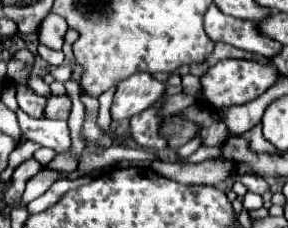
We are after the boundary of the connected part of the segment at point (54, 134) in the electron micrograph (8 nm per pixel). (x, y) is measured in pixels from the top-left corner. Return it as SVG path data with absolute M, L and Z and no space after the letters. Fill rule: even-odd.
M16 111L22 135L26 139L32 139L44 147L54 149L56 153L68 153L72 147L70 129L66 121L52 121L52 119L32 119L24 111Z

